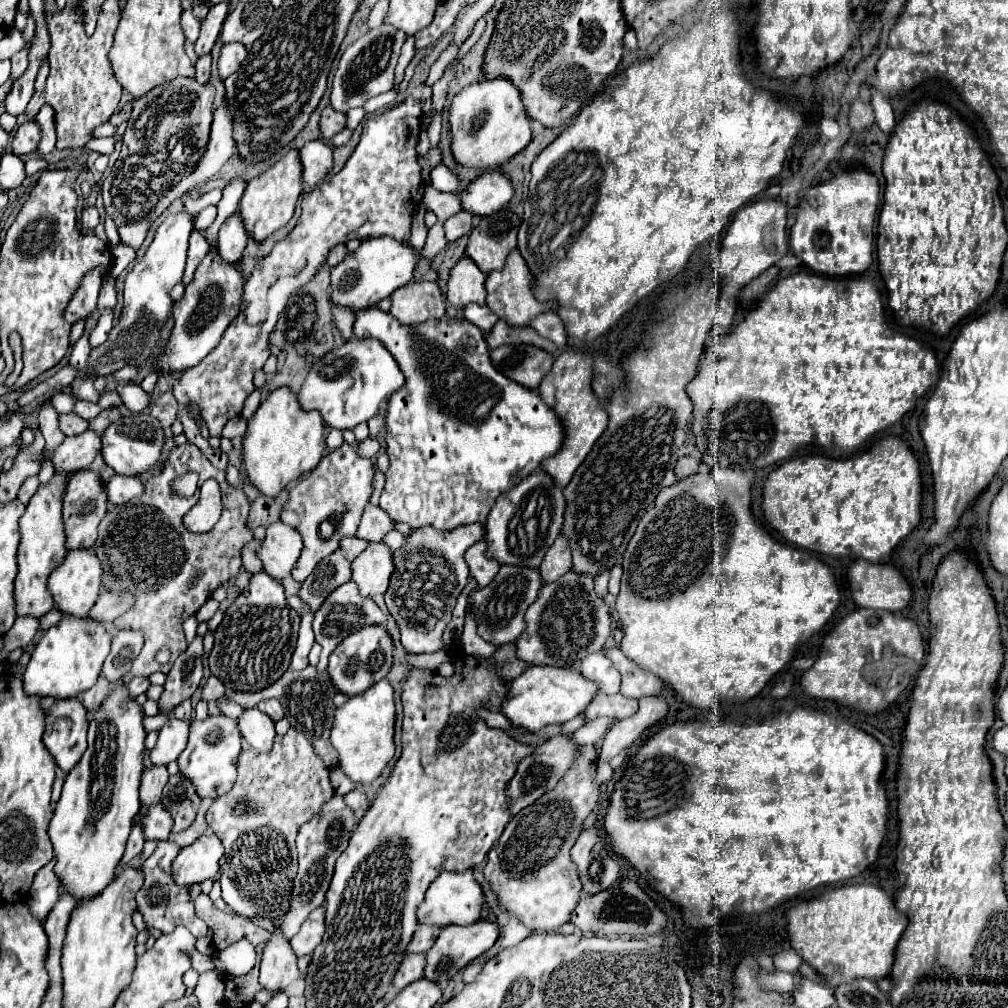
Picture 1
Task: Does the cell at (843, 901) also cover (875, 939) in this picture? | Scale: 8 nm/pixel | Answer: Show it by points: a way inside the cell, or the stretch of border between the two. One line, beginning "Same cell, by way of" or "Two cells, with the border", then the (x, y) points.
Same cell, by way of (875, 925)

